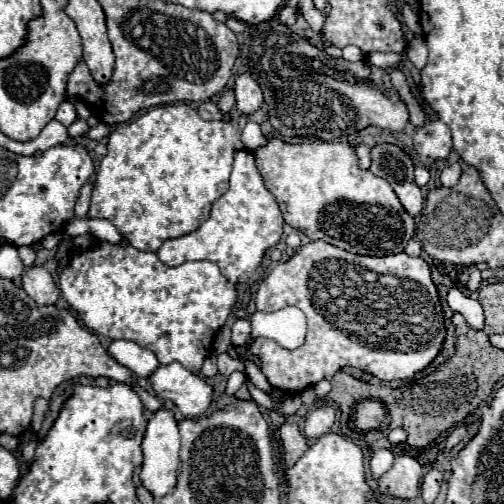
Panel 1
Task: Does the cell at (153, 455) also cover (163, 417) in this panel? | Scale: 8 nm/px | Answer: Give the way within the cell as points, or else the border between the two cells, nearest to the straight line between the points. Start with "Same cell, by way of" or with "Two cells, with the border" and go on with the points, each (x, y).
Same cell, by way of (152, 441)

